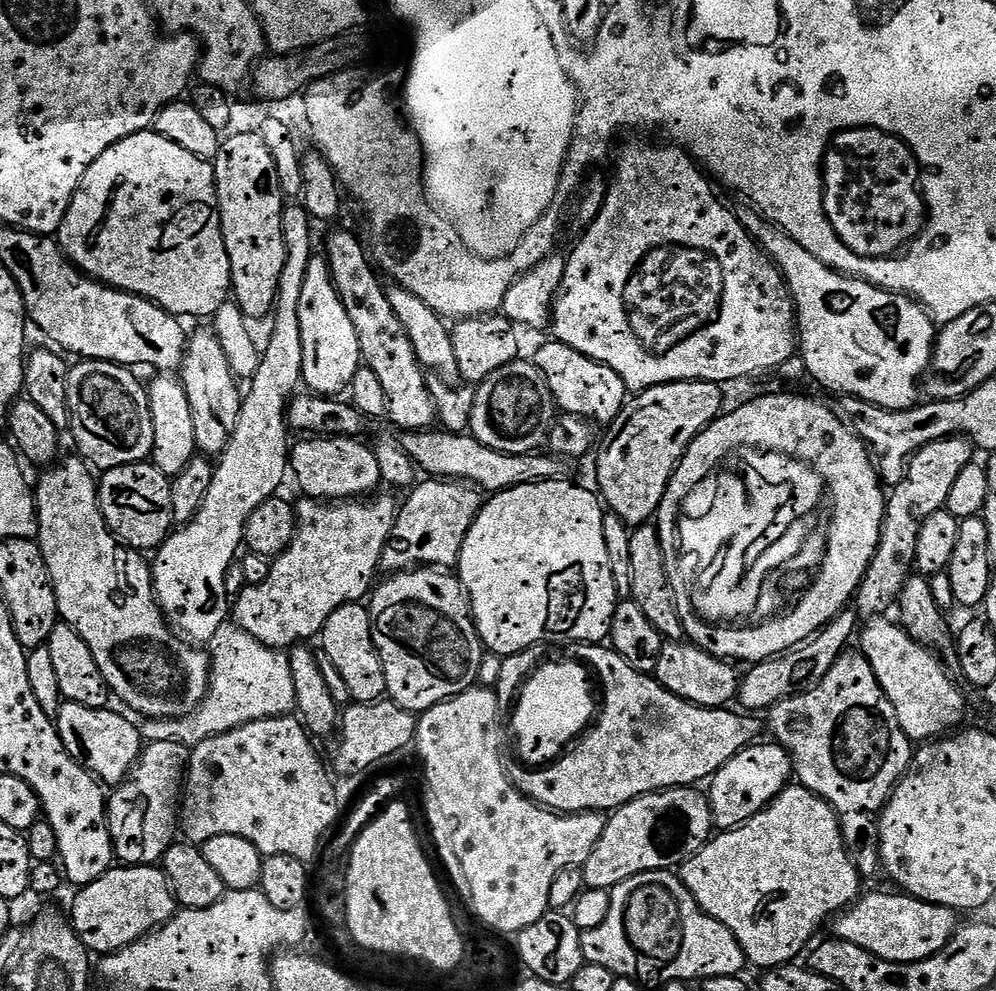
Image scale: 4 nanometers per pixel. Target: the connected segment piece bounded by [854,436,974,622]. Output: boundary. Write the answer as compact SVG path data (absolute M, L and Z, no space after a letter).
M947 436L938 442L930 442L912 455L904 470L902 482L887 493L884 505L884 521L880 531L878 550L860 583L854 597L854 611L861 621L875 620L893 611L902 594L908 577L913 575L918 550L918 534L930 514L945 511L950 489L958 474L973 463L974 445L966 436Z

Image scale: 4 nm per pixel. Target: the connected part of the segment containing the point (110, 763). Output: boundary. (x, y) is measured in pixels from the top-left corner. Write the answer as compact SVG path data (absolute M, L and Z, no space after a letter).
M64 702L60 705L60 713L54 717L56 732L68 753L108 786L119 785L137 767L142 751L141 729L112 711L111 707L91 708Z

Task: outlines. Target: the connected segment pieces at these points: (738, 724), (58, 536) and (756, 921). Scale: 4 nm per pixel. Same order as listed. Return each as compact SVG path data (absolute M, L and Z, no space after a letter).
M596 647L594 663L604 676L604 684L608 684L607 708L612 714L604 712L608 722L597 728L602 734L610 734L606 744L590 744L590 756L568 757L558 770L510 774L523 796L553 812L608 814L648 792L699 785L699 780L707 781L759 737L760 724L755 715L739 716L728 708L703 708L686 702L670 694L651 675L631 668L607 647Z
M83 459L64 460L53 463L47 469L48 472L37 483L34 488L36 497L36 514L40 518L40 531L38 533L38 543L44 561L48 567L48 573L52 579L52 589L56 595L56 610L59 619L68 624L90 646L90 654L94 654L94 662L98 662L98 670L102 670L102 678L108 684L109 693L116 696L128 708L133 708L136 712L141 712L141 717L149 720L178 720L181 716L189 716L193 710L204 701L204 696L208 693L208 684L212 681L212 662L209 653L203 647L189 642L183 635L177 634L172 625L168 623L168 617L165 616L160 605L156 602L156 588L152 585L152 570L149 561L144 561L139 551L125 546L117 537L112 535L108 529L108 524L104 520L104 515L100 512L100 493L98 491L98 480L94 475L93 469L89 467Z
M799 782L789 783L787 788L782 789L782 791L772 799L768 807L760 811L754 818L747 820L745 824L739 824L737 828L729 828L721 831L719 834L713 835L708 843L703 844L695 854L684 861L683 864L679 865L678 875L686 886L686 890L690 890L690 894L698 902L698 906L702 911L706 914L710 914L718 922L722 922L722 926L726 926L726 930L730 930L730 934L734 934L734 938L742 946L745 961L747 961L749 965L757 964L760 970L777 968L783 964L793 963L793 961L797 959L796 955L798 955L800 951L803 953L805 949L817 939L817 937L815 938L816 931L818 931L824 923L825 927L837 914L851 908L862 892L862 889L860 889L862 874L856 869L856 863L850 858L850 854L844 845L842 830L840 829L840 817L837 816L836 811L832 809L821 796L815 796L810 789L805 788L804 785Z

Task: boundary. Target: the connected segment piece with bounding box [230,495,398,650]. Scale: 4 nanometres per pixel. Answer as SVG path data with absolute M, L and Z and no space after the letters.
M379 496L372 498L377 500L369 499L367 502L357 502L355 499L343 502L301 499L301 504L295 505L298 521L296 537L290 542L286 552L271 561L270 578L266 578L266 582L247 585L235 597L230 608L231 619L242 626L246 634L254 634L258 642L271 648L288 650L301 642L308 642L311 636L312 639L319 637L330 614L334 614L334 610L338 610L343 604L363 601L377 583L376 572L381 571L380 559L385 546L392 539L398 511L397 501L392 501L388 496Z

